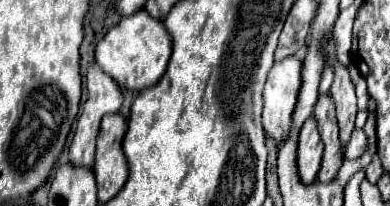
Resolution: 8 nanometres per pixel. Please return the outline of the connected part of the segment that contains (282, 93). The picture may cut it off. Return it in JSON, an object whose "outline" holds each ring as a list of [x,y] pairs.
{"outline":[[[289,56],[269,70],[263,88],[263,128],[277,144],[289,134],[299,86],[301,60],[297,56]]]}

